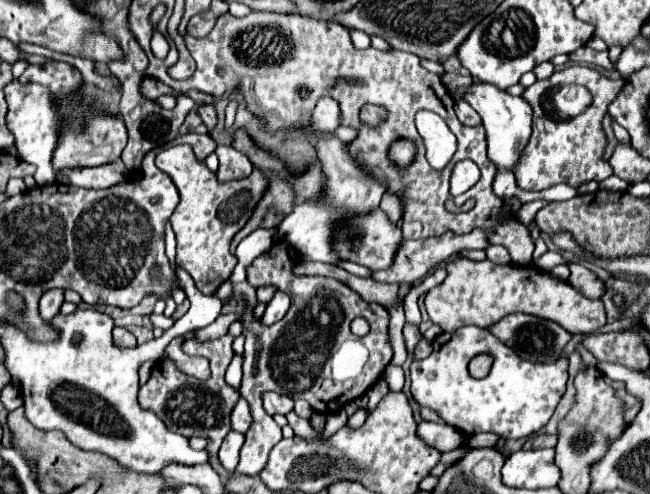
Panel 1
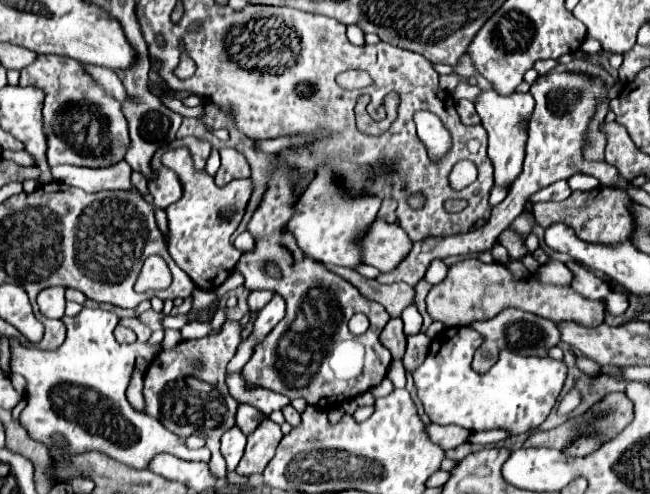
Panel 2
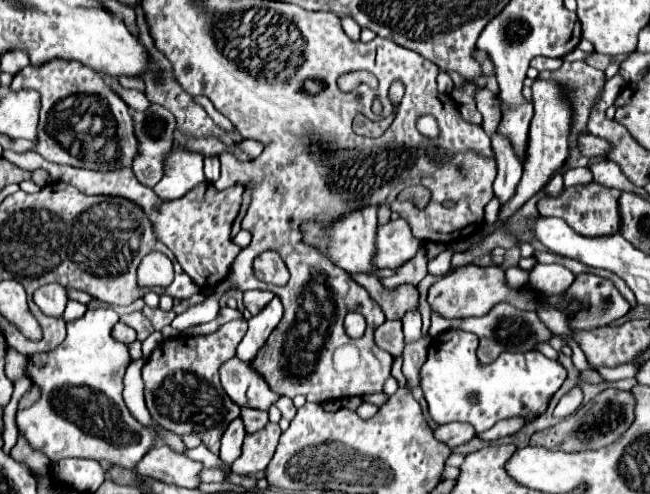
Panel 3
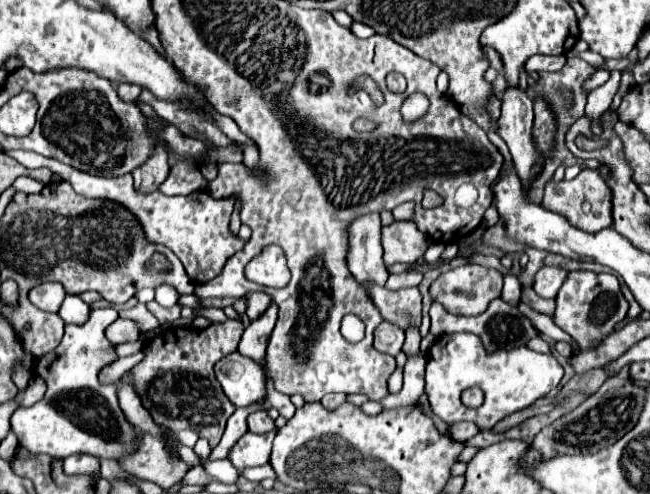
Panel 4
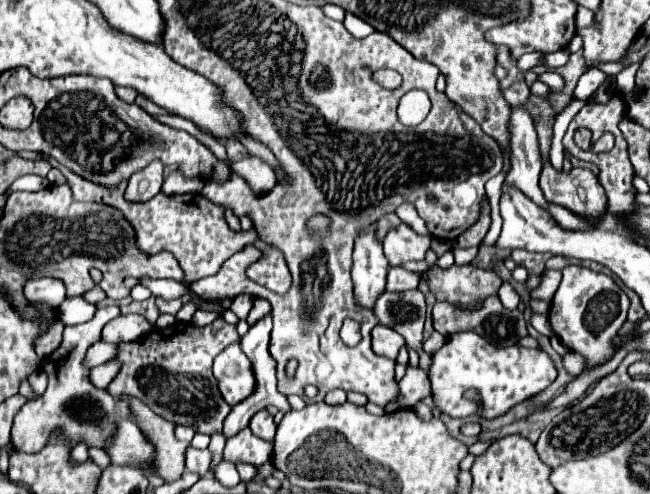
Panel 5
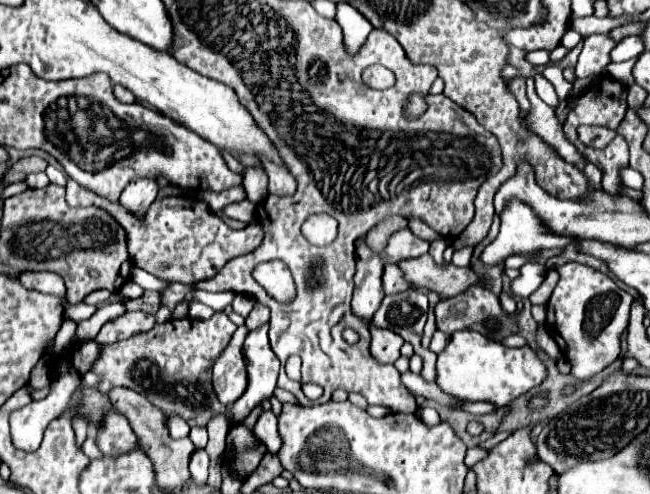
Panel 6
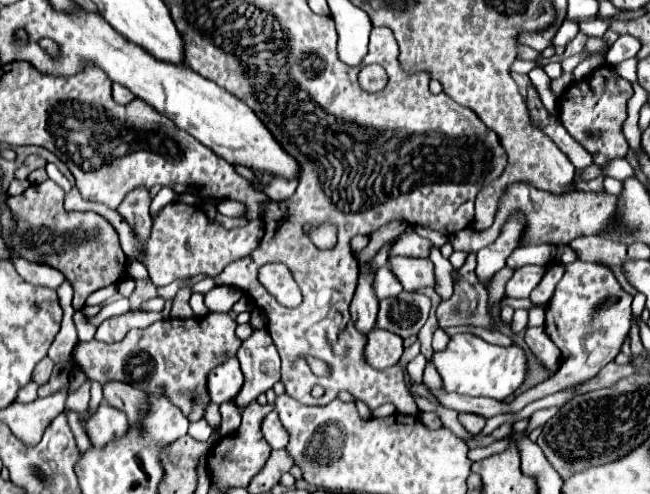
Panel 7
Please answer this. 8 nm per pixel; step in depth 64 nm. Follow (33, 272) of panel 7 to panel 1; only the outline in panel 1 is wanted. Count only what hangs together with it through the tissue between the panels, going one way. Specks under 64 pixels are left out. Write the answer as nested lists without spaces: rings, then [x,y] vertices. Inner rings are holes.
[[[52,288],[44,292],[40,298],[40,316],[44,320],[52,320],[56,314],[60,314],[62,304],[64,304],[64,288]]]

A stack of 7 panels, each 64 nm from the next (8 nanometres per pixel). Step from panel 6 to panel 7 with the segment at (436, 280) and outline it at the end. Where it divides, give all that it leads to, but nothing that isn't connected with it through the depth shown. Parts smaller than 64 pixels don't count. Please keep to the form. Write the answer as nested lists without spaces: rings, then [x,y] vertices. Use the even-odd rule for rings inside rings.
[[[390,256],[388,264],[406,292],[416,292],[424,286],[434,286],[434,264],[430,258]]]

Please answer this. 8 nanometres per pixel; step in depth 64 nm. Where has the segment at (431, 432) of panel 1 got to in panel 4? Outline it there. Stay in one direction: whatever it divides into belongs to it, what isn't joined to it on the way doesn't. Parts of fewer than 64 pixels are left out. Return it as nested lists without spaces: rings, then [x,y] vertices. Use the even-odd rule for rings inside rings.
[[[460,422],[460,424],[452,424],[452,438],[458,440],[458,442],[466,442],[470,440],[472,436],[476,436],[480,432],[480,428],[472,422]]]

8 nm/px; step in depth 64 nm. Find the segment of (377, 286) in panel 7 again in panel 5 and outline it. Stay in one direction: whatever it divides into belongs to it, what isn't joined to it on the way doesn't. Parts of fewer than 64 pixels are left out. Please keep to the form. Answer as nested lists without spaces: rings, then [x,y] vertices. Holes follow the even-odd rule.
[[[390,266],[388,268],[388,282],[386,282],[386,292],[404,292],[416,288],[420,282],[418,274],[406,272],[402,266]]]

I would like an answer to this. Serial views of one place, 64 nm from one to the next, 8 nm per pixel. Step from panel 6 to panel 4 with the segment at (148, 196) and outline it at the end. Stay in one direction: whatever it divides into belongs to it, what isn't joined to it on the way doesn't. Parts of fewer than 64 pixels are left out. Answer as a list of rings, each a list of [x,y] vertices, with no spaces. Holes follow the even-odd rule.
[[[156,144],[156,156],[152,156],[148,162],[136,168],[136,172],[132,172],[134,188],[142,194],[156,192],[158,186],[166,180],[168,170],[170,170],[168,154],[164,152],[164,148],[160,148],[160,144]]]

